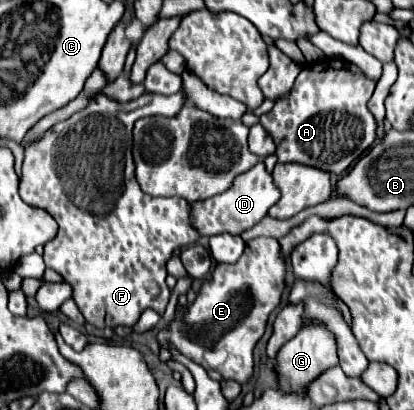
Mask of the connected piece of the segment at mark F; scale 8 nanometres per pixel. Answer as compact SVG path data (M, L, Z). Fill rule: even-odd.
M177 92L175 96L143 94L137 100L129 102L117 102L105 94L99 94L91 100L87 108L55 124L39 140L25 146L19 178L19 196L27 204L47 210L59 224L57 236L45 244L43 254L45 266L59 272L63 280L73 286L73 300L79 312L89 324L101 330L115 326L131 328L145 308L151 308L163 316L167 302L171 298L171 290L165 284L167 276L165 262L173 256L177 248L193 246L199 240L197 232L187 224L189 202L183 198L153 198L141 192L135 180L135 164L131 156L133 144L131 130L135 120L145 116L175 116L183 106L185 100L181 92Z

